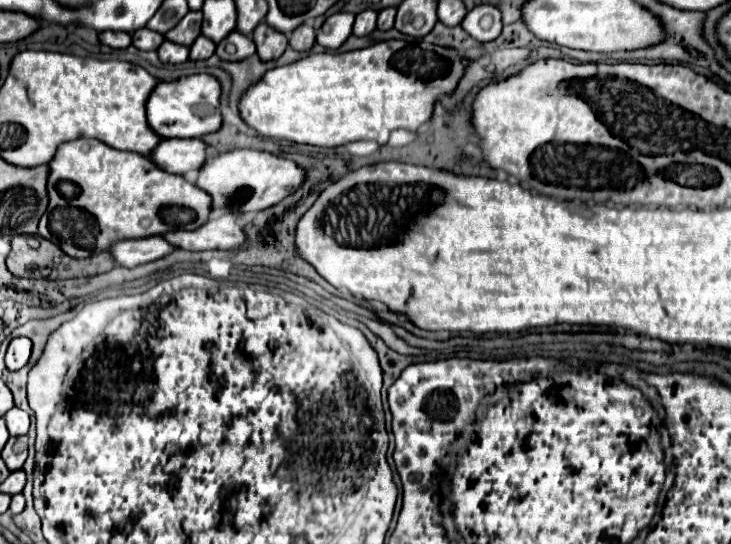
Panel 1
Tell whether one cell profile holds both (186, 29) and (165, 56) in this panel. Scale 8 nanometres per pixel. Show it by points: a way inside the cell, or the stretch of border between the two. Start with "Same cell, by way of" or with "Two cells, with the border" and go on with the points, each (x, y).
Two cells, with the border (165, 39), (168, 39), (168, 41), (173, 41), (178, 45), (185, 45), (189, 48)

